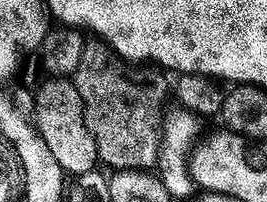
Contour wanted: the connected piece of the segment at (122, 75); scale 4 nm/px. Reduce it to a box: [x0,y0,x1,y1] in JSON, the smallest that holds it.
[74,40,170,171]

